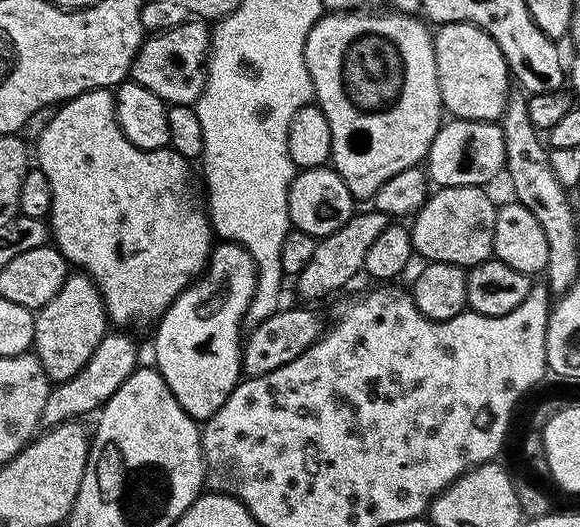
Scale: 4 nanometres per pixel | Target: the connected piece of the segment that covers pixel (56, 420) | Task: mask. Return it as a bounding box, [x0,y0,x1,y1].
[41,333,139,428]

